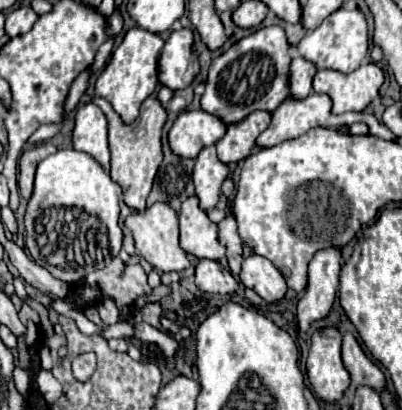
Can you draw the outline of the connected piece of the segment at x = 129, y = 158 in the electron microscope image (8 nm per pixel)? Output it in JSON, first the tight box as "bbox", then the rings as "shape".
{"bbox":[80,94,168,211],"shape":[[[87,94],[81,97],[80,103],[89,103],[92,101],[96,105],[100,105],[100,109],[104,111],[106,119],[108,119],[108,143],[110,143],[110,153],[112,153],[112,179],[122,187],[124,193],[124,203],[136,211],[144,211],[146,209],[146,197],[152,189],[156,171],[162,163],[162,127],[168,119],[166,109],[160,105],[160,101],[152,95],[142,103],[140,115],[134,123],[124,123],[118,113],[112,109],[112,105],[106,99],[100,97],[91,98]]]}

